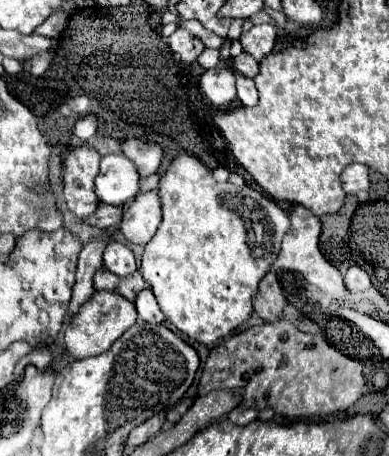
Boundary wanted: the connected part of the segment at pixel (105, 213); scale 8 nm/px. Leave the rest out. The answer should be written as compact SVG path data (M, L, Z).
M101 203L97 213L91 215L89 219L85 219L85 223L97 225L101 229L109 229L109 227L115 227L117 223L121 223L121 219L123 219L123 209L121 207L113 207L113 205Z

